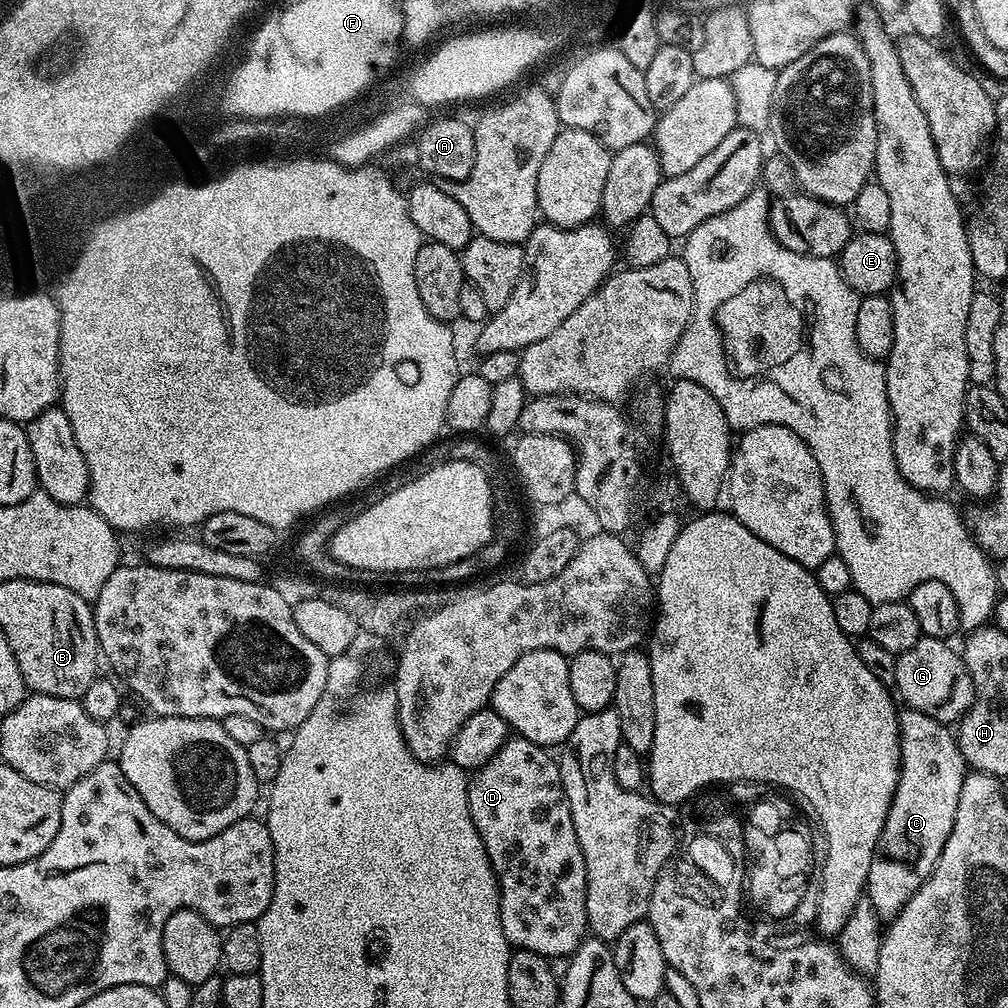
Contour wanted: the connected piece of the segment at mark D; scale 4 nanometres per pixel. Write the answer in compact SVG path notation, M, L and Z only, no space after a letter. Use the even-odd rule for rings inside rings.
M513 735L490 762L471 773L468 805L500 888L502 934L506 934L509 945L549 958L571 956L588 932L586 862L582 846L578 846L578 834L574 834L574 818L570 818L570 802L564 793L557 757L549 749Z

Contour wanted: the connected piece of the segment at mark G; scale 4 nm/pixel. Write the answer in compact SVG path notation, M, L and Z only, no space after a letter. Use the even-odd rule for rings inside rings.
M921 635L910 650L899 653L896 658L896 683L894 692L907 707L918 710L922 714L930 714L930 718L939 724L955 725L966 713L968 707L976 699L976 691L964 665L963 655L951 648L948 640L939 640L933 636Z

